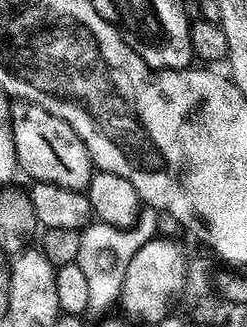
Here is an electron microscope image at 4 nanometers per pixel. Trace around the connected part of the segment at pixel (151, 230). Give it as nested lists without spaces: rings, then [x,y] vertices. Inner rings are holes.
[[[145,206],[131,227],[115,227],[99,221],[89,222],[88,226],[80,231],[80,244],[76,264],[86,276],[90,288],[90,305],[88,311],[104,311],[111,303],[115,304],[122,293],[122,281],[126,281],[126,269],[130,261],[134,261],[134,253],[142,249],[151,239],[157,238],[160,227],[161,212]]]

